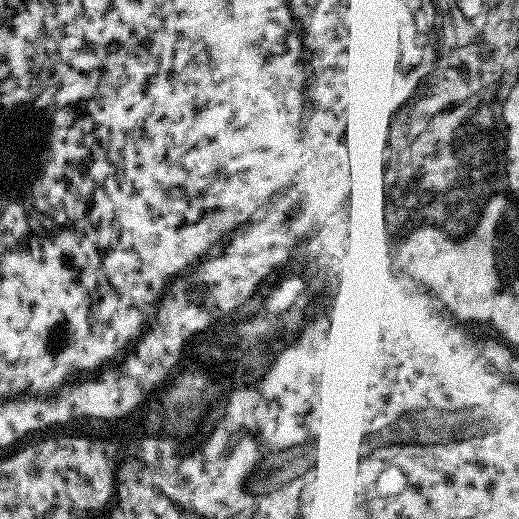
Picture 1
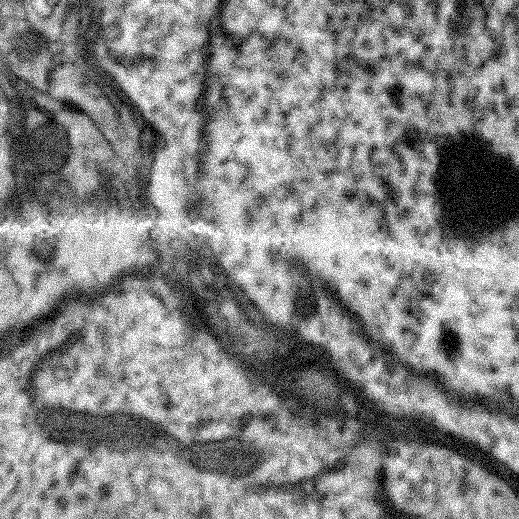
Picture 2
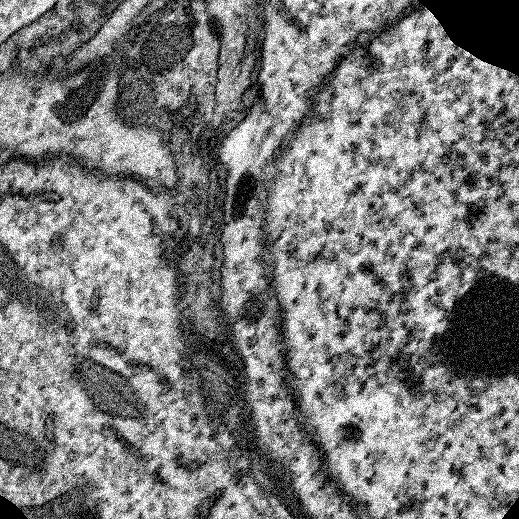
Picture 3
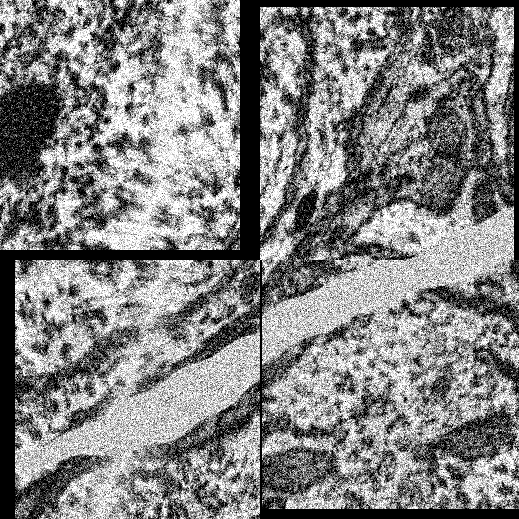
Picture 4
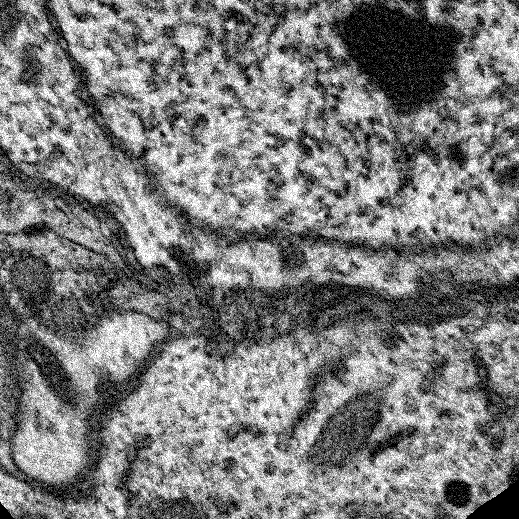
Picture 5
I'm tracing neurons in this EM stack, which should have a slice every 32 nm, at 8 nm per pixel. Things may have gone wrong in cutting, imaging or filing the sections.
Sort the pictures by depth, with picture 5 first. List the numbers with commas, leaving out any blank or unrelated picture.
5, 4, 3, 2, 1

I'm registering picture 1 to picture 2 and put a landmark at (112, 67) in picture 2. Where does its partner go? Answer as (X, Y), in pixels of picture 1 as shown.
(418, 72)

